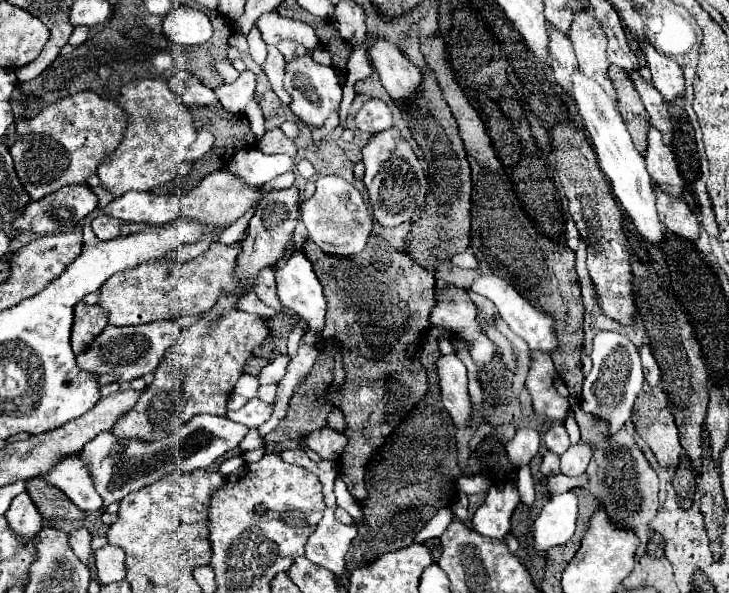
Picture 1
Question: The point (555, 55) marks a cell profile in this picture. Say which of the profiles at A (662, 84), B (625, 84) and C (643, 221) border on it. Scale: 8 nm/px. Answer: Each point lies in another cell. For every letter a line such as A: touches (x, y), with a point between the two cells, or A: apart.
A: apart
B: apart
C: touches (571, 80)

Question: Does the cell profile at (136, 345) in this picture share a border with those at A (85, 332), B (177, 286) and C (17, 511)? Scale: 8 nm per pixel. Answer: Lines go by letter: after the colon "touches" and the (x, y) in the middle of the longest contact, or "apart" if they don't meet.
A: touches (93, 339)
B: touches (140, 323)
C: apart

